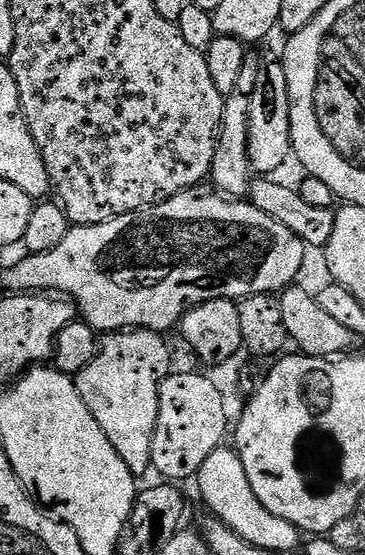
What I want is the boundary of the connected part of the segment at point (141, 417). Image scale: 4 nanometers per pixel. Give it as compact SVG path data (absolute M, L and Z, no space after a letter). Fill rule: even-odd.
M129 329L118 333L109 333L99 338L96 346L96 354L94 359L90 359L90 363L81 373L75 374L74 380L78 391L82 395L82 403L86 403L86 407L90 407L90 415L94 415L94 419L98 419L98 427L102 427L102 431L106 435L106 439L110 439L110 443L114 447L114 451L118 451L118 455L122 459L122 463L126 463L126 467L130 467L133 477L143 478L144 472L152 469L152 448L154 447L154 431L158 423L158 403L160 402L160 388L172 370L172 350L169 342L164 342L165 338L159 333L152 333L149 329Z

